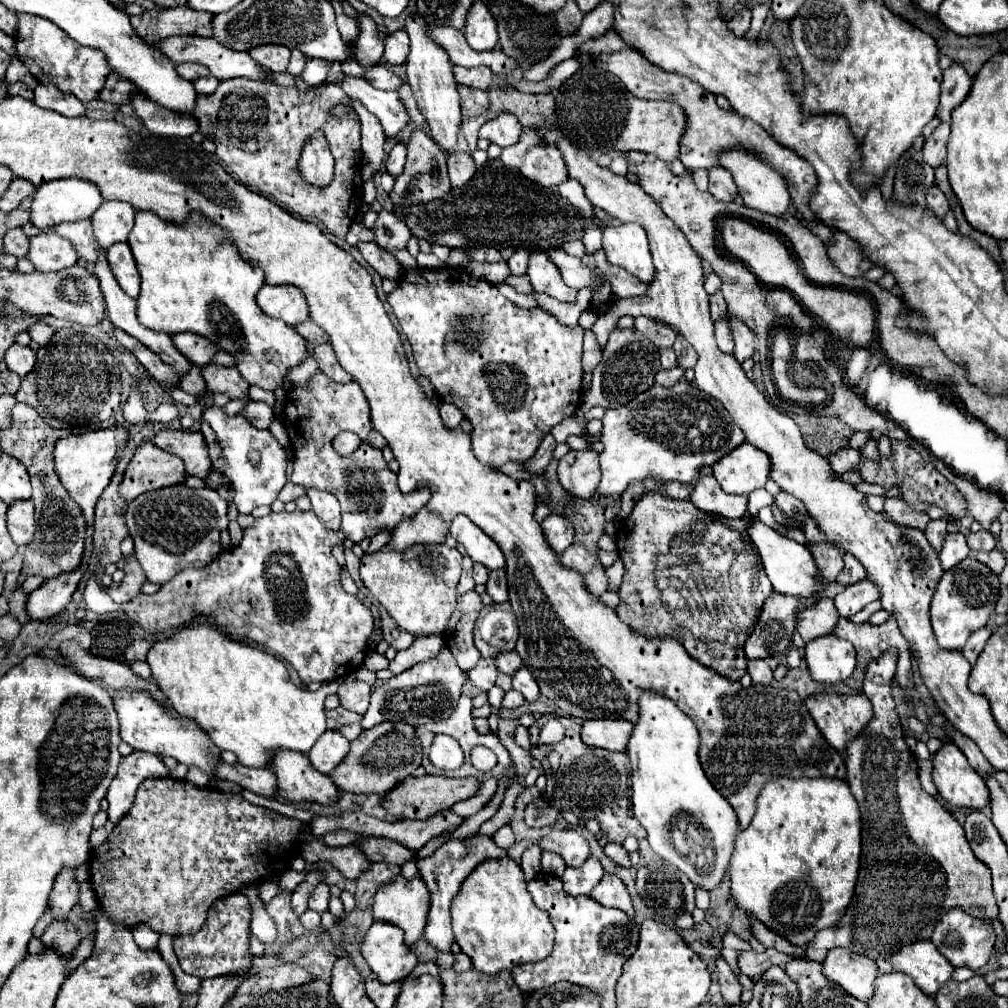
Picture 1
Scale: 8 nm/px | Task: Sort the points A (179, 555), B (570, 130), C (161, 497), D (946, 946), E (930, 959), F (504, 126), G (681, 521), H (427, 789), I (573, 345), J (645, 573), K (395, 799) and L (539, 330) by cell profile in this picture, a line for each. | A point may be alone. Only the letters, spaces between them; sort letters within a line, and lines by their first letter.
A C
B
D
E
F
G J
H K
I L

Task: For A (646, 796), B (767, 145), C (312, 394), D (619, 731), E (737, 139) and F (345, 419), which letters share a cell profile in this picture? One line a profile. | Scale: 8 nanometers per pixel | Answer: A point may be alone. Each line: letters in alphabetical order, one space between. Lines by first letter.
A
B E
C F
D

